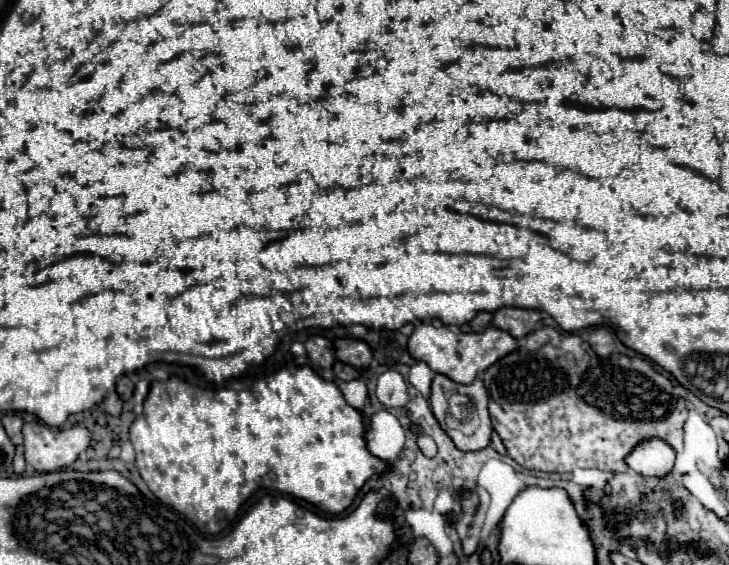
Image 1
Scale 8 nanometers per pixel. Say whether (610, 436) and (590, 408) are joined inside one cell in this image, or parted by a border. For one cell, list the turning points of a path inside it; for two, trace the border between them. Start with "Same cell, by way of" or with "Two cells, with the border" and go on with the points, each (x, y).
Same cell, by way of (606, 418)

